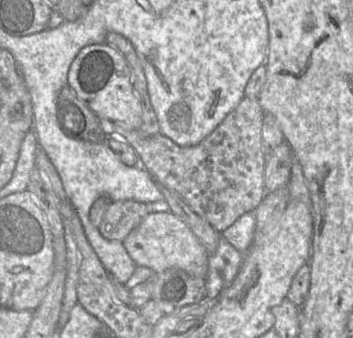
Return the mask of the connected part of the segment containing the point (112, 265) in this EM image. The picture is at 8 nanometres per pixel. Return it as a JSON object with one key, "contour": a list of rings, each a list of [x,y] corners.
{"contour":[[[93,226],[94,233],[91,240],[87,237],[90,245],[97,254],[106,271],[119,283],[125,284],[132,276],[136,264],[126,251],[123,242],[118,240],[107,240]]]}

